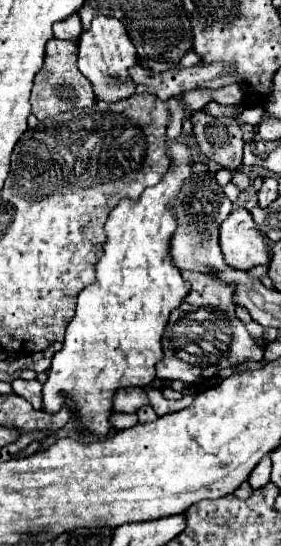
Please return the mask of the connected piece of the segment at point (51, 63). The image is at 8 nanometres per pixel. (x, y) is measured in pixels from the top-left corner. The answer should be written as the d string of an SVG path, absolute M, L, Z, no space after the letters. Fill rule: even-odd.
M52 38L46 44L44 66L40 68L40 72L34 78L34 88L32 88L32 98L30 98L32 114L38 120L46 120L50 116L56 116L56 114L72 110L72 108L88 108L96 102L96 96L92 94L92 86L88 82L88 78L84 78L80 74L80 70L76 68L76 54L78 54L76 42Z

